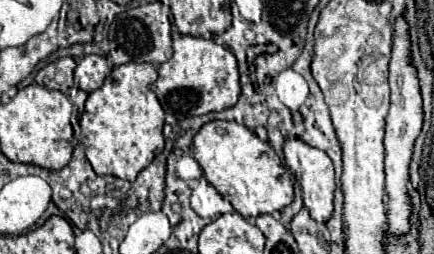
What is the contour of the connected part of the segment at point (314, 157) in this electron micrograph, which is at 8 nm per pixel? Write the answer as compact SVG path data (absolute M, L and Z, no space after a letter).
M297 136L287 138L283 152L285 152L287 168L293 172L295 180L301 184L303 202L309 208L311 218L315 218L319 222L327 222L331 212L333 212L333 190L335 190L335 174L333 174L331 158L323 150L319 150L315 146L309 146L307 142L303 142Z

